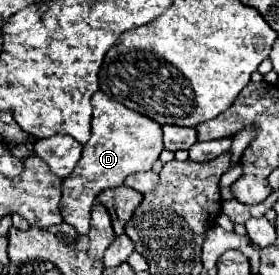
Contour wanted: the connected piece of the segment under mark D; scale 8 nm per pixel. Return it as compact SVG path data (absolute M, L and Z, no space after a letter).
M97 91L91 103L91 139L87 145L83 145L83 155L75 165L73 173L63 179L63 195L59 203L63 221L73 225L75 231L83 235L89 231L89 215L97 195L103 189L123 185L123 181L131 173L149 171L159 159L159 153L163 151L163 131L159 123L123 107L121 103L115 103L111 97L103 95L103 91Z

